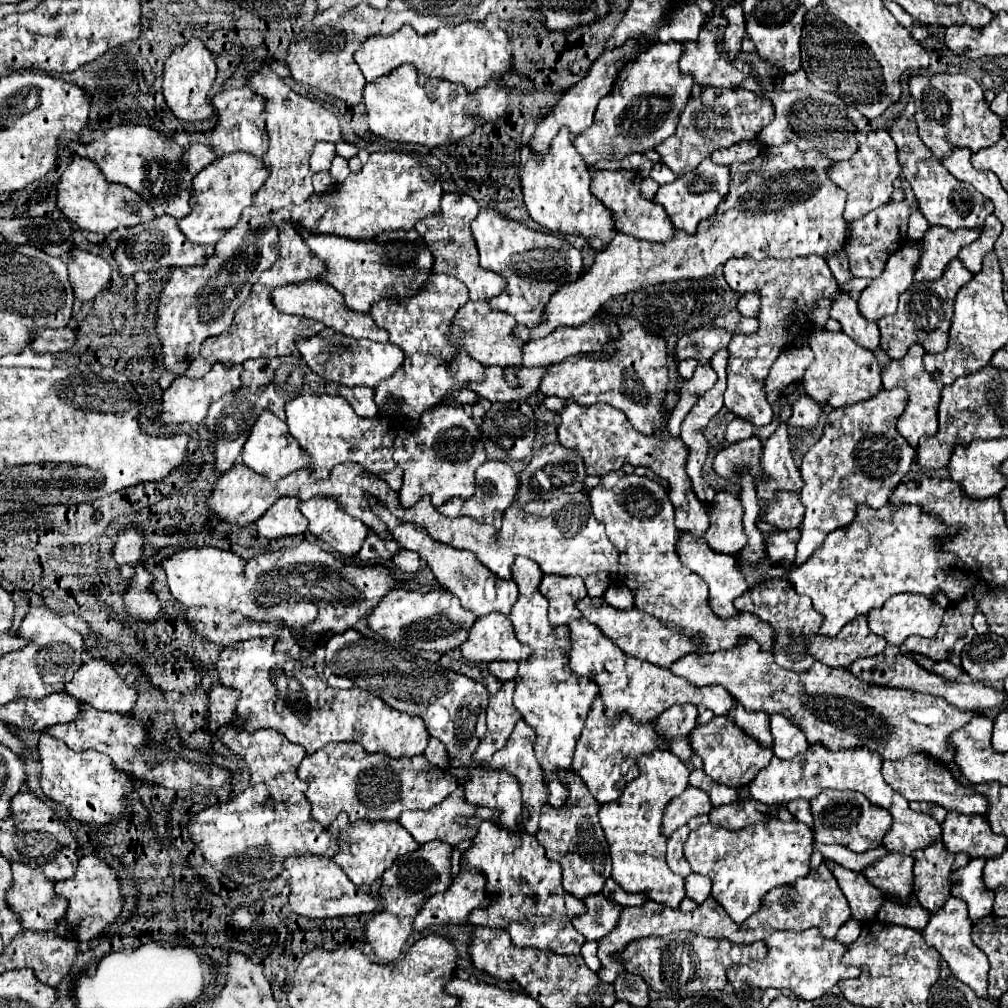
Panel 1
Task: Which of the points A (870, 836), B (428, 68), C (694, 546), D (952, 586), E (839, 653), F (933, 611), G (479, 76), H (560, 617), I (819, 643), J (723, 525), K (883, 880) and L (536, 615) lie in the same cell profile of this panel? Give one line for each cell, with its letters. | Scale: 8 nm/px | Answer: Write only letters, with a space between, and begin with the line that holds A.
A
B G
C
D
E I
F
H
J
K
L

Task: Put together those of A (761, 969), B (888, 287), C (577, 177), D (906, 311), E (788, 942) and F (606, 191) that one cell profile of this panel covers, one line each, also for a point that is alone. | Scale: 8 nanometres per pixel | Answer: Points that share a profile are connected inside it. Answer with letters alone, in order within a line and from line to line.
A E
B
C
D
F

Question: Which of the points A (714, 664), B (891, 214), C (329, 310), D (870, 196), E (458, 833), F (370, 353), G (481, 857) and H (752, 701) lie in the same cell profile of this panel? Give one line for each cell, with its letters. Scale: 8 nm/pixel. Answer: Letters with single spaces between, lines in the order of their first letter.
A H
B
C
D
E
F
G

